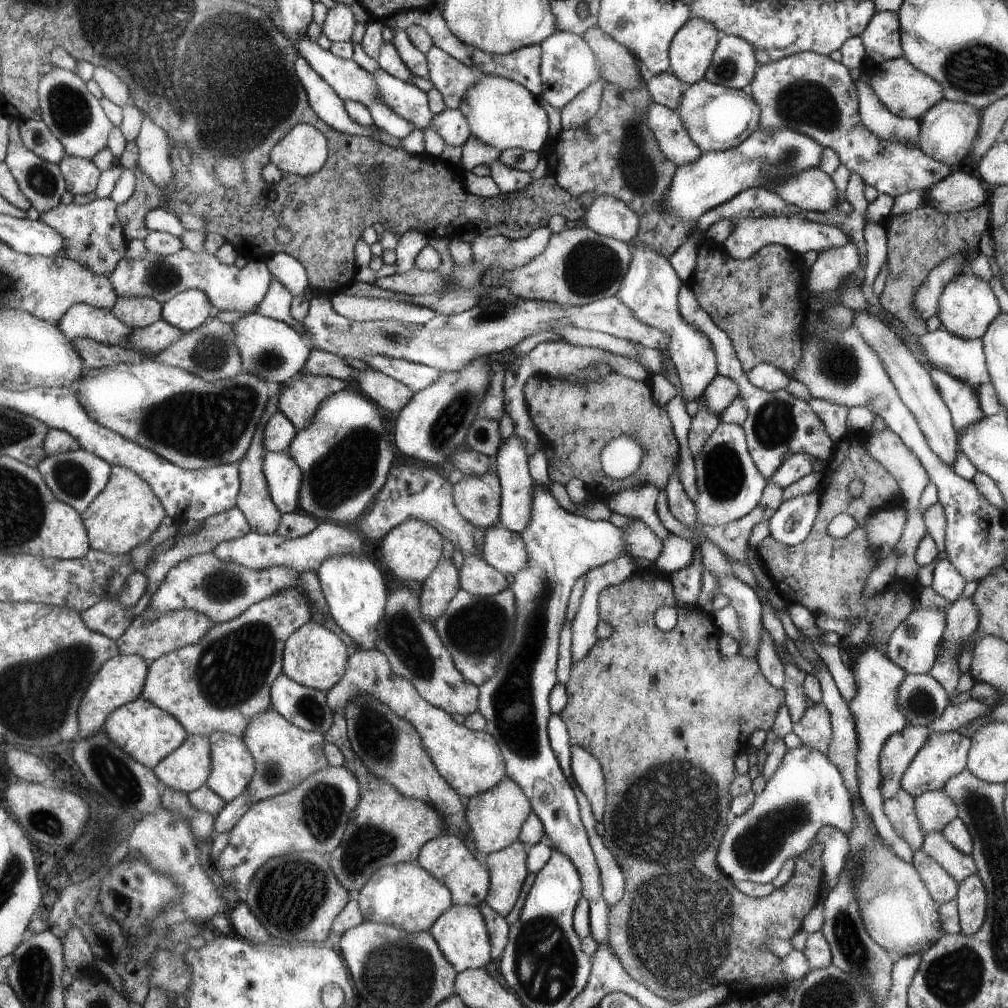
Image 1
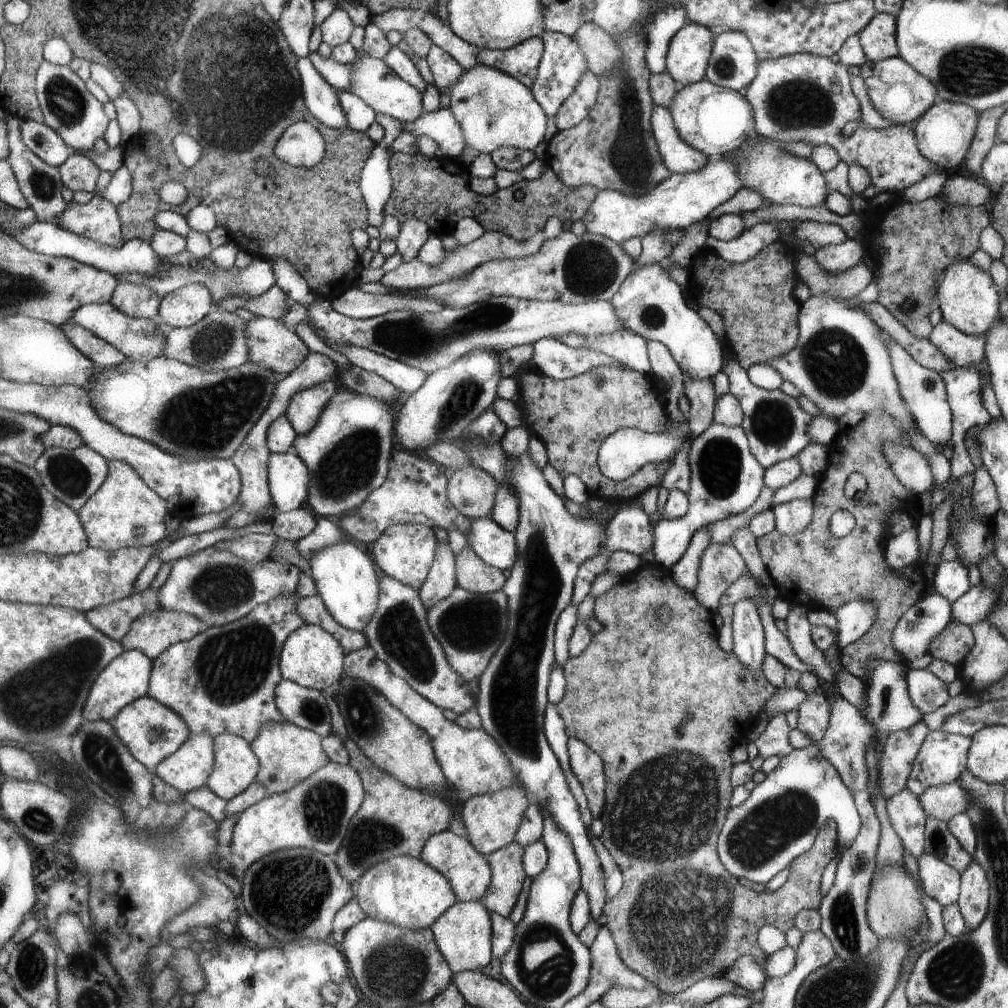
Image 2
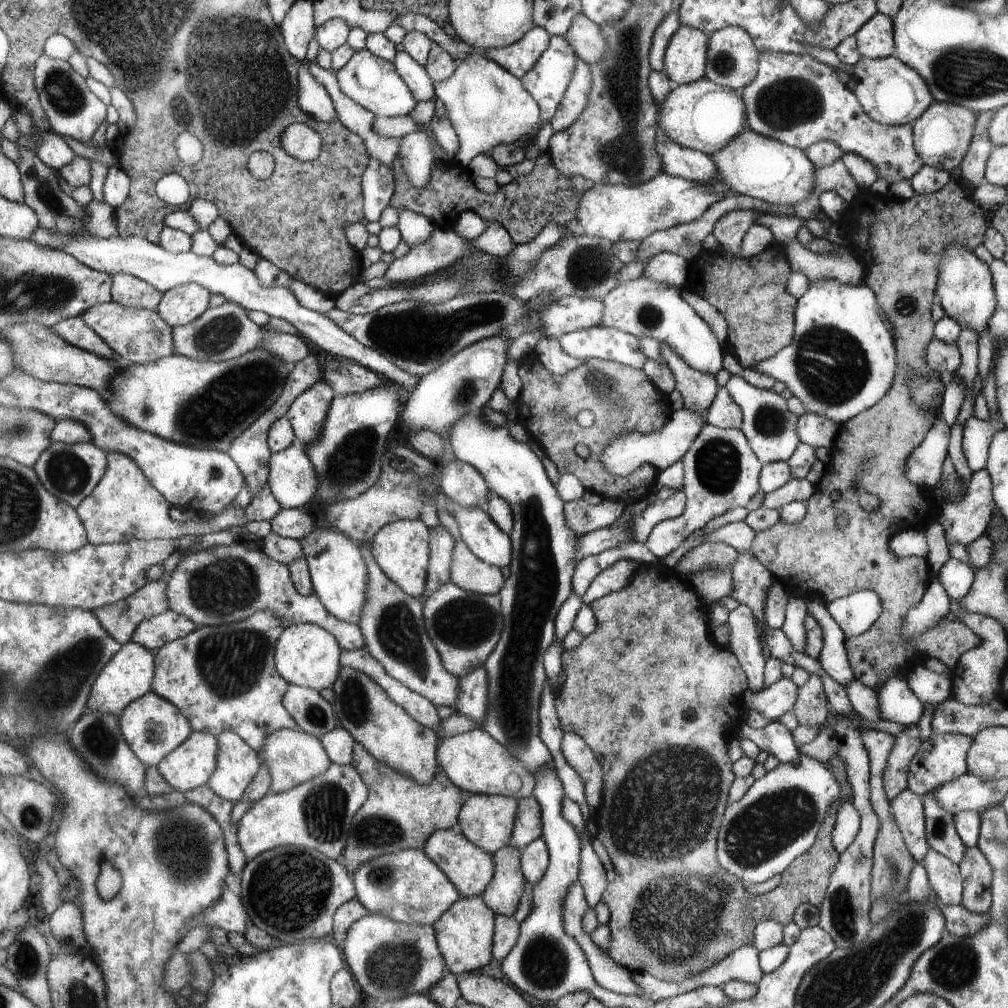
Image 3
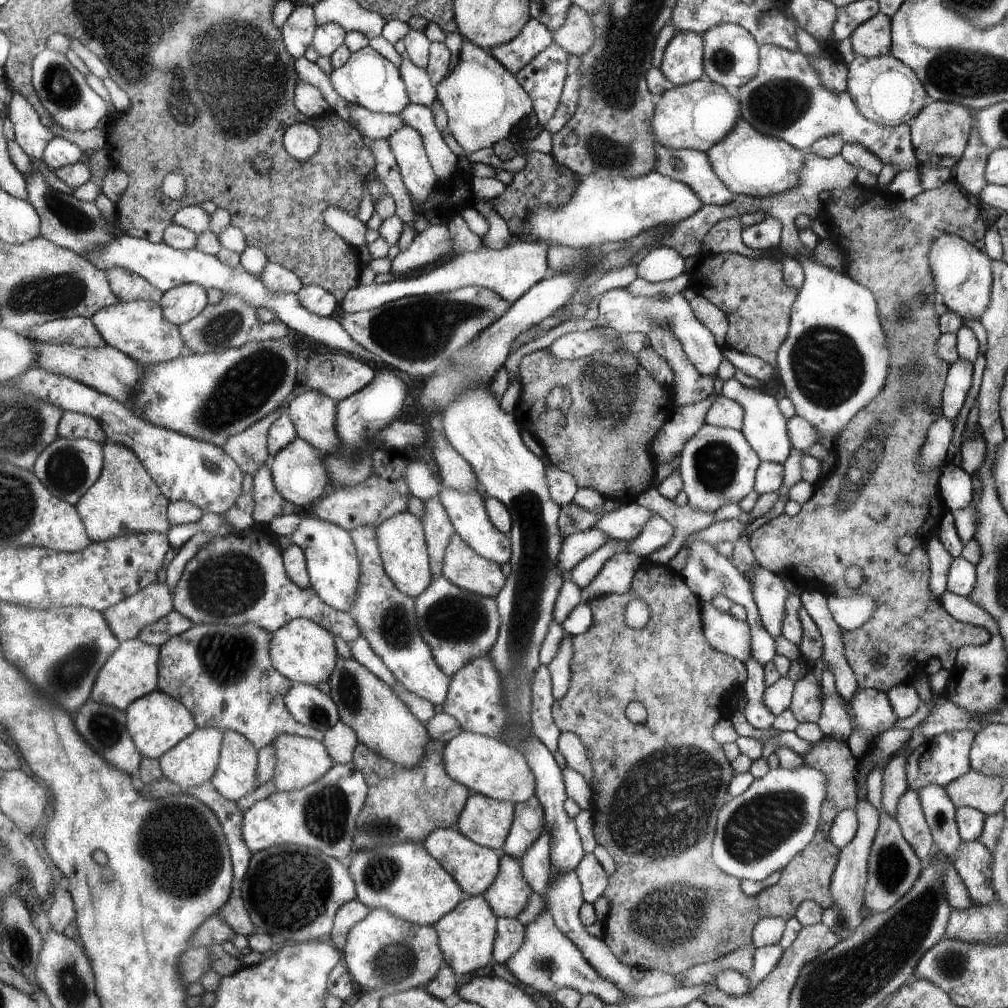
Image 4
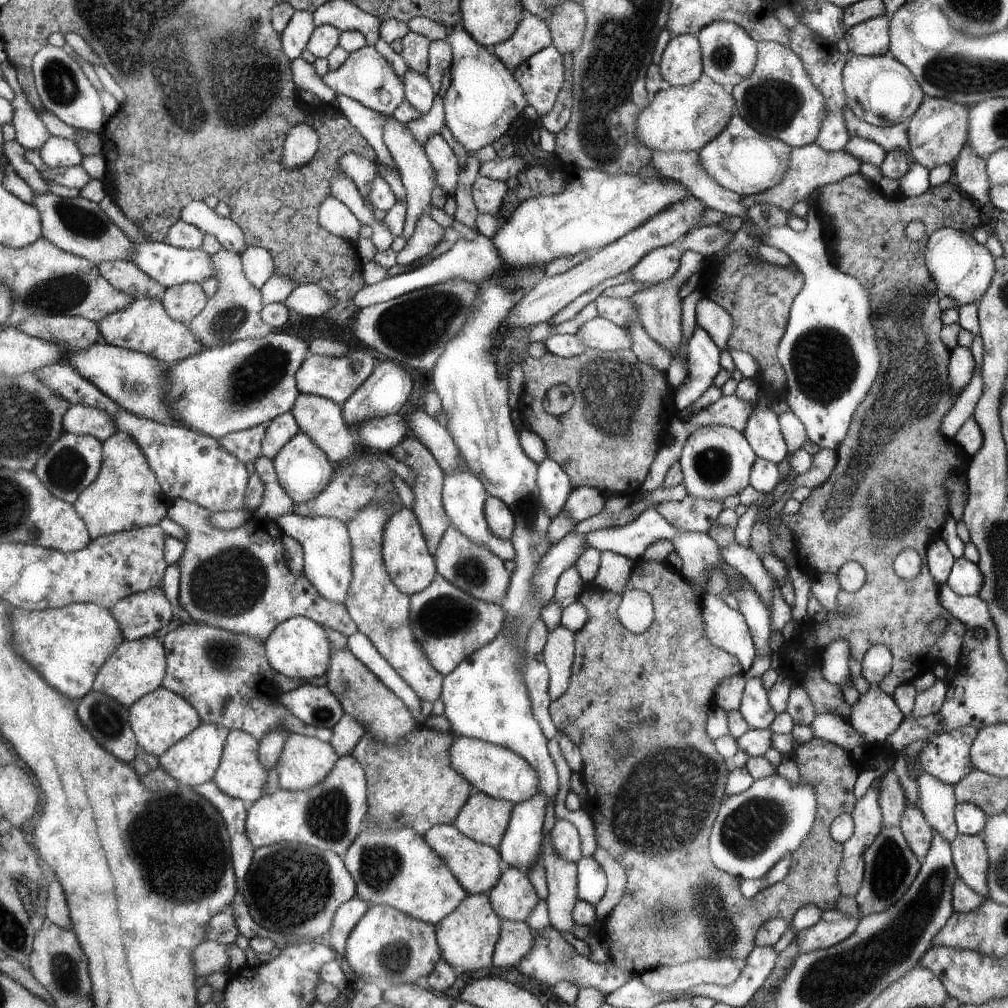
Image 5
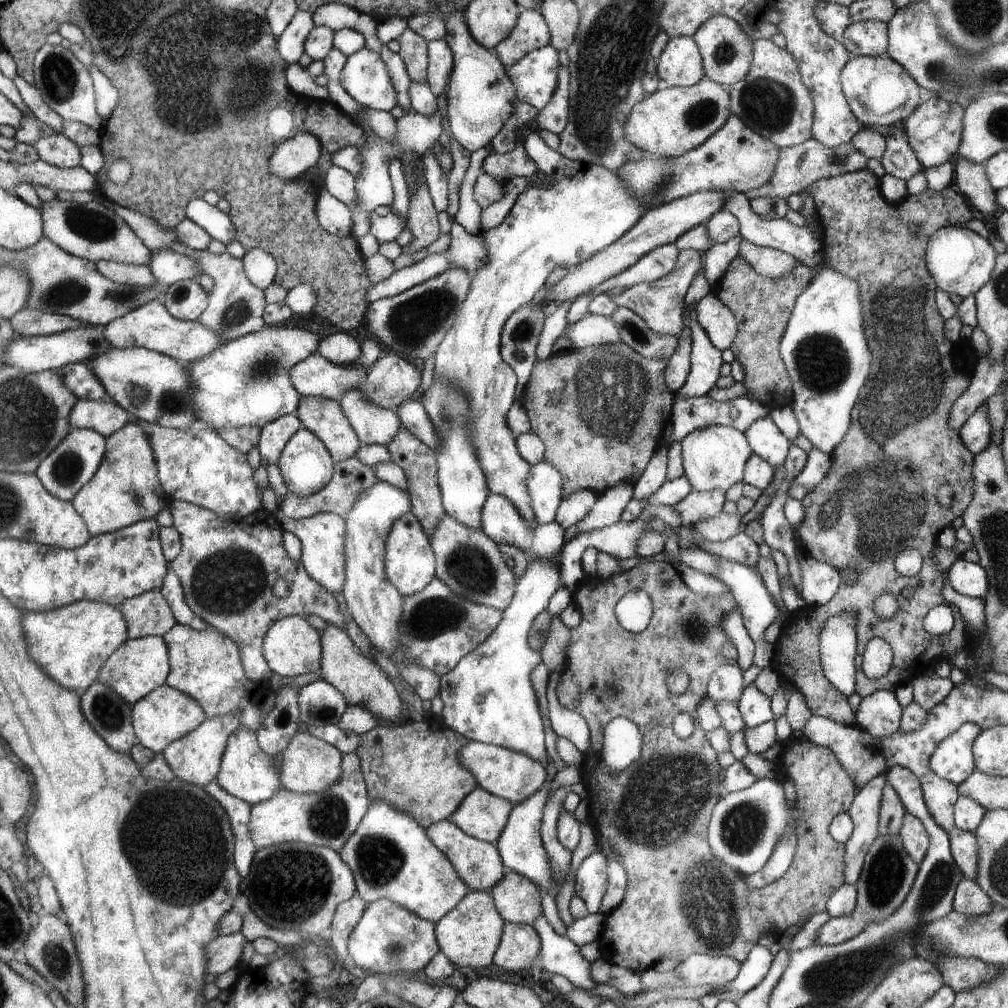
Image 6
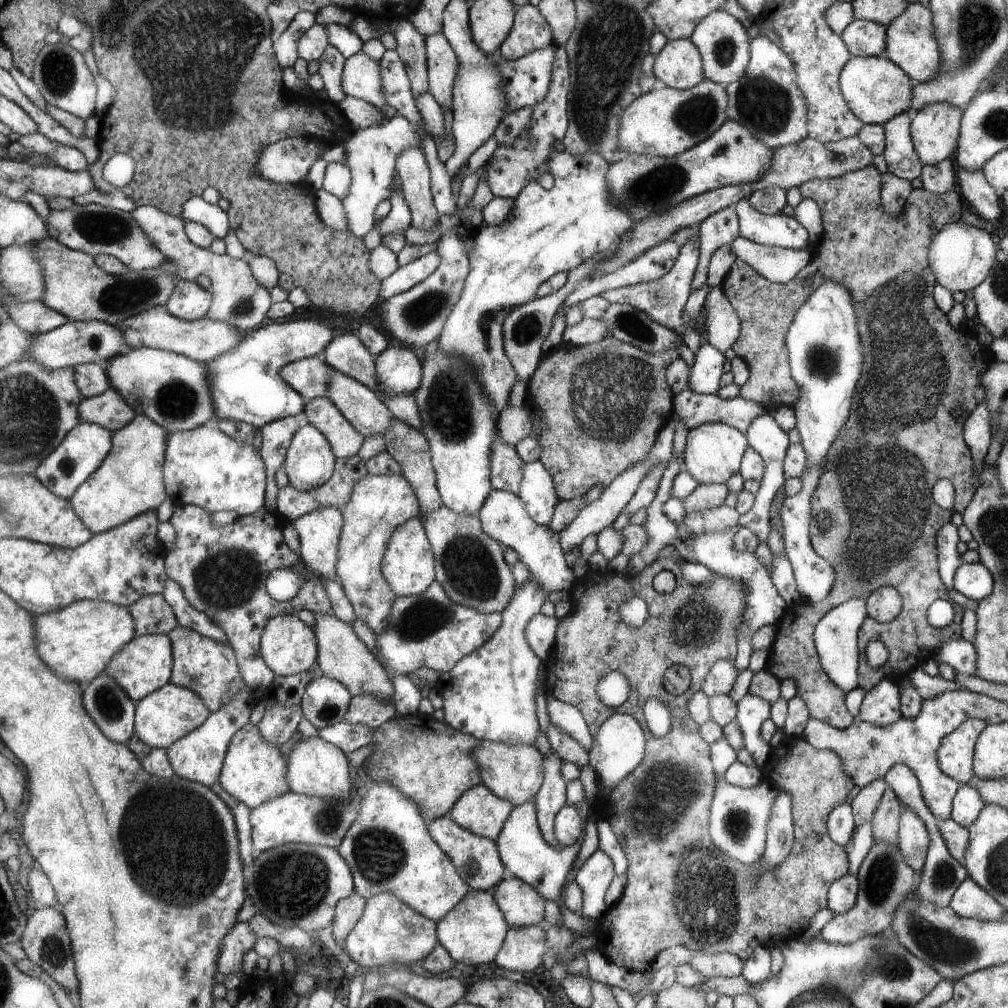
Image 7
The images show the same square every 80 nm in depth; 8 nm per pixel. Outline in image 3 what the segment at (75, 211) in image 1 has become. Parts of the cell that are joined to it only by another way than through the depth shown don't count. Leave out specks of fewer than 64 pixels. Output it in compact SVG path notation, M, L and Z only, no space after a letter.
M93 199L85 206L85 212L88 215L84 226L87 233L102 239L120 236L116 207L111 206L105 200L98 201Z

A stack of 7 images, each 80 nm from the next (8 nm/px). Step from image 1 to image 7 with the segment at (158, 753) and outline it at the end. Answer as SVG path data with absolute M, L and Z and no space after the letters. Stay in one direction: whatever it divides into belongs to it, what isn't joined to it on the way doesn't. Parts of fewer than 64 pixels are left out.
M172 683L155 690L136 704L136 734L139 734L141 740L152 748L169 749L181 738L200 728L212 714L199 694Z

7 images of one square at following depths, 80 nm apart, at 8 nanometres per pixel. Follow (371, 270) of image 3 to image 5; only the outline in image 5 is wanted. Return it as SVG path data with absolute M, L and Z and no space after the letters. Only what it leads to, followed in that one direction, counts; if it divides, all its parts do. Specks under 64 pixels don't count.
M427 205L423 209L416 220L413 234L398 253L392 252L390 248L386 251L377 251L372 260L385 270L389 270L394 264L407 265L429 254L431 249L441 242L444 233L444 228L429 218L430 208L431 206Z

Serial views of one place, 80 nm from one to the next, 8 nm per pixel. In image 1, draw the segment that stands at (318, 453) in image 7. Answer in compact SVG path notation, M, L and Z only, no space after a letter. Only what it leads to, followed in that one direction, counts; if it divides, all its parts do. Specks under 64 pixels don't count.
M265 451L263 468L273 504L284 514L299 509L302 472L296 461L283 451Z

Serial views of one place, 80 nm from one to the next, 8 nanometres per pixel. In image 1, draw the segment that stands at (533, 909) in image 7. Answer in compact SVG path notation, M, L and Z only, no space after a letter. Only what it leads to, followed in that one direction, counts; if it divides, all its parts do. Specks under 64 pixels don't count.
M517 840L485 857L491 882L483 902L504 917L513 908L528 869L528 846Z

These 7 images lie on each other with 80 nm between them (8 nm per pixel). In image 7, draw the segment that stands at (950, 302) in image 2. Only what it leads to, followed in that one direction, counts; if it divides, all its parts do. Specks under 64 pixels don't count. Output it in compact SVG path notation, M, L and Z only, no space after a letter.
M961 220L946 223L932 240L932 244L928 250L928 266L932 270L933 276L937 278L937 284L947 288L952 292L967 292L977 287L985 280L985 276L992 271L993 260L996 260L995 244L991 240L991 236L981 227L971 224L965 224Z

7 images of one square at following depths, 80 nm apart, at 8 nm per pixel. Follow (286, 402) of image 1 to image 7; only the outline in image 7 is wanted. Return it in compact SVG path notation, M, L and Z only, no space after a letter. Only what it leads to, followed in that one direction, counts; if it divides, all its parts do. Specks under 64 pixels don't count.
M325 396L306 402L301 420L313 424L327 438L336 458L350 458L357 455L365 438Z

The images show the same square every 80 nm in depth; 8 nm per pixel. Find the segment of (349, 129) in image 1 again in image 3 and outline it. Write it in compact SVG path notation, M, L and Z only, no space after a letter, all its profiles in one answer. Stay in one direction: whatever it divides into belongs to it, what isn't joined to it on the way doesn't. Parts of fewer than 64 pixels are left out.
M306 59L300 62L298 107L315 120L329 122L337 117L334 104L325 87L315 80L307 68Z

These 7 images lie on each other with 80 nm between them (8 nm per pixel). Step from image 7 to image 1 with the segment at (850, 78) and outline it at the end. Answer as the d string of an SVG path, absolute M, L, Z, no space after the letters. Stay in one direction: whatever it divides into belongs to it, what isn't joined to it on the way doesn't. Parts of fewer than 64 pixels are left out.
M897 57L886 60L884 63L875 64L869 72L869 86L878 96L881 104L895 113L898 117L909 117L910 119L920 119L924 112L939 103L944 98L942 86L933 77L927 76L920 69L915 68L907 59Z

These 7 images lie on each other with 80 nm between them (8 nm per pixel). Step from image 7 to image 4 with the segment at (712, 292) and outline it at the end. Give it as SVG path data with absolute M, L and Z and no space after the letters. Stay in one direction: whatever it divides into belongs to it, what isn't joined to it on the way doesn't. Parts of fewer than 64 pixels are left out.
M689 286L685 287L680 294L687 299L697 320L713 334L717 346L725 346L725 335L728 325L725 313L713 306L708 300L705 300L700 294L695 293Z

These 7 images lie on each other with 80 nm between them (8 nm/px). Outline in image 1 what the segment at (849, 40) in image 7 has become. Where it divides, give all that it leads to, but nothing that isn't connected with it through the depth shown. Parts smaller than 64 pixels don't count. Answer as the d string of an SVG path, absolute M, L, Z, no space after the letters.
M875 11L871 22L860 35L865 56L869 56L875 64L901 57L899 33L899 14L893 11Z

